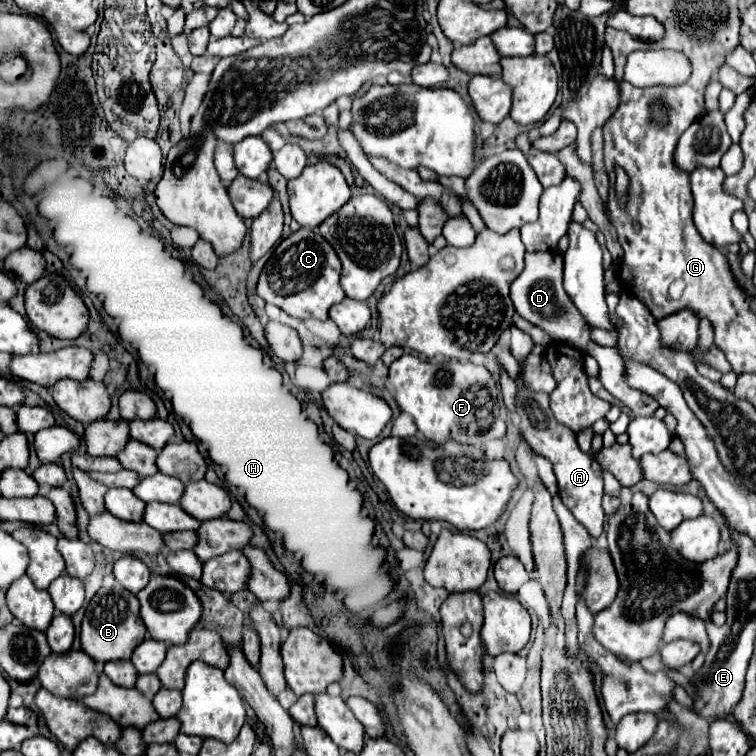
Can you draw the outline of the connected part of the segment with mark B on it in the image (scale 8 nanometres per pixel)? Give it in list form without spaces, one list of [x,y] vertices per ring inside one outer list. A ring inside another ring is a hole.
[[[116,585],[112,589],[102,587],[92,597],[82,621],[80,641],[84,653],[88,653],[94,661],[106,663],[116,659],[130,659],[132,651],[140,645],[140,641],[144,641],[144,637],[146,637],[146,627],[140,619],[140,603],[134,593]]]

